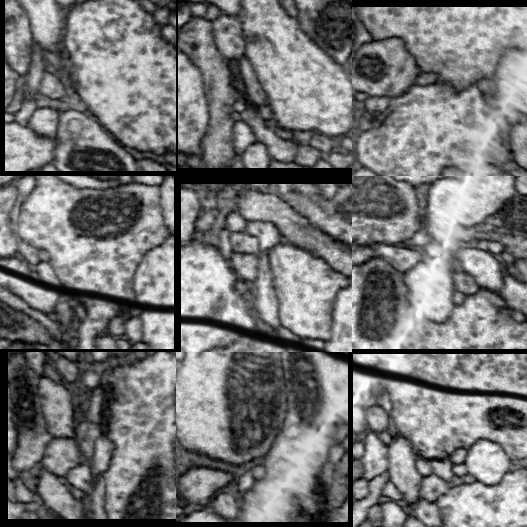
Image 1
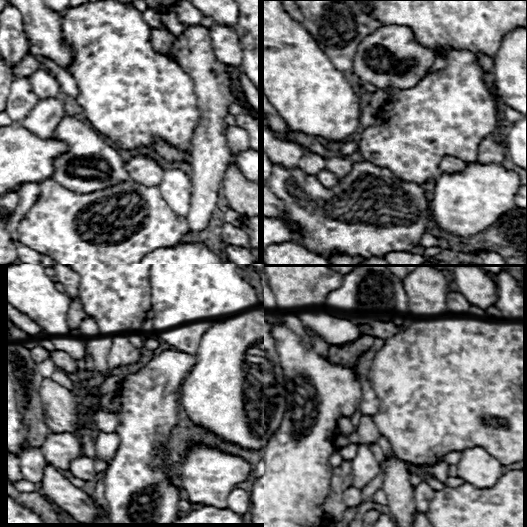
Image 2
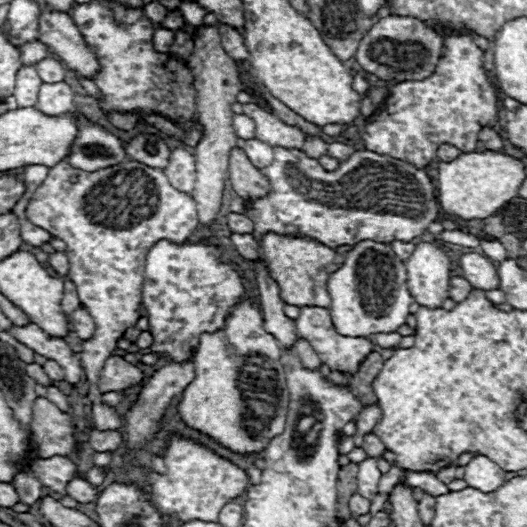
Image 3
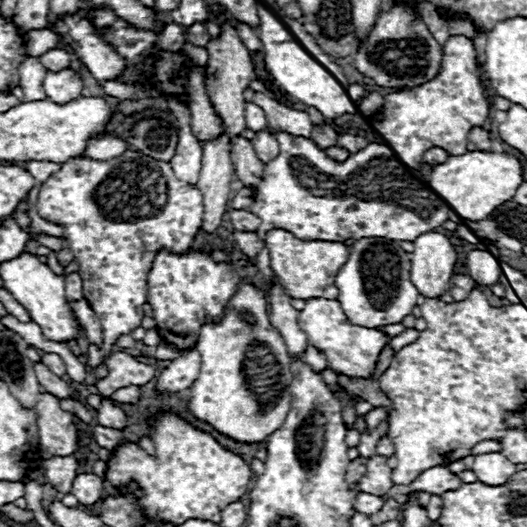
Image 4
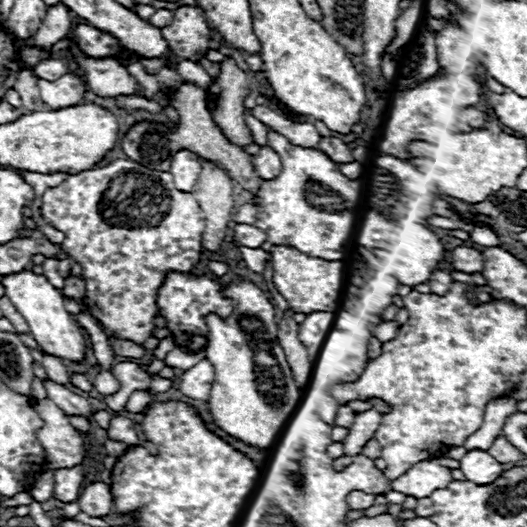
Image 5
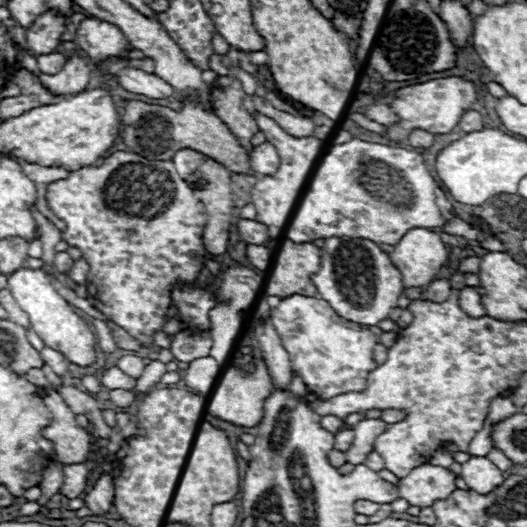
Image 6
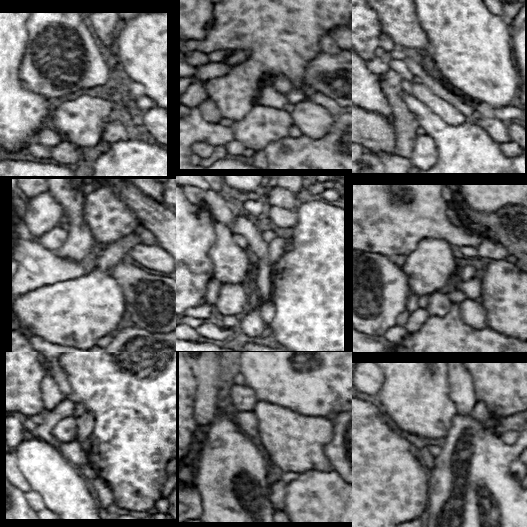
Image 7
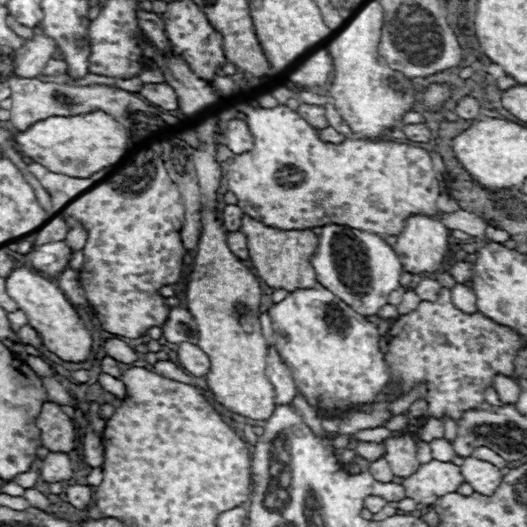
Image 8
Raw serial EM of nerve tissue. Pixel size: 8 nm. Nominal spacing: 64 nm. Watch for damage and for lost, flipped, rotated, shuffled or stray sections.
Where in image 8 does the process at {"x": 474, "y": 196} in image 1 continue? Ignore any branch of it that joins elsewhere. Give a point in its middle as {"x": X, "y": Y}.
{"x": 499, "y": 153}

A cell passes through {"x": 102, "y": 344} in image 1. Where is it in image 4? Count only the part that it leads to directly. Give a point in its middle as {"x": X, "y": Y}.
{"x": 123, "y": 370}

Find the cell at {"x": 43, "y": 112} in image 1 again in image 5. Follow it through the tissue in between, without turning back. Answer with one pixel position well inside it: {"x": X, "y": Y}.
{"x": 69, "y": 91}

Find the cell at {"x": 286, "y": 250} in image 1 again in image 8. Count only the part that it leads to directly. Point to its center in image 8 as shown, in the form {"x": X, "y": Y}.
{"x": 283, "y": 259}

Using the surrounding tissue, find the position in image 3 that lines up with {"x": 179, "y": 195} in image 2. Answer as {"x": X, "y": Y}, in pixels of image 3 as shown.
{"x": 185, "y": 183}

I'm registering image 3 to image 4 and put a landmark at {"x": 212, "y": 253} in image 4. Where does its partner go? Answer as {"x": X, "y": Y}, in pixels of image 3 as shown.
{"x": 209, "y": 255}

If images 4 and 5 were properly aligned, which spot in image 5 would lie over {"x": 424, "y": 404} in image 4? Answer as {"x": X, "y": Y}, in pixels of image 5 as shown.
{"x": 410, "y": 400}

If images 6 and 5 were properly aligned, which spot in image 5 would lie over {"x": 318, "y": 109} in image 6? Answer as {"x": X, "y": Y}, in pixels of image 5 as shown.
{"x": 317, "y": 114}

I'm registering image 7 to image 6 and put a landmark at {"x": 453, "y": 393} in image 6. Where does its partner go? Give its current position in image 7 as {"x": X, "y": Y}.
{"x": 285, "y": 36}

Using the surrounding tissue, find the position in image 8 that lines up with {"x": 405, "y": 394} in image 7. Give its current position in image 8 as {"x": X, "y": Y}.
{"x": 226, "y": 377}

